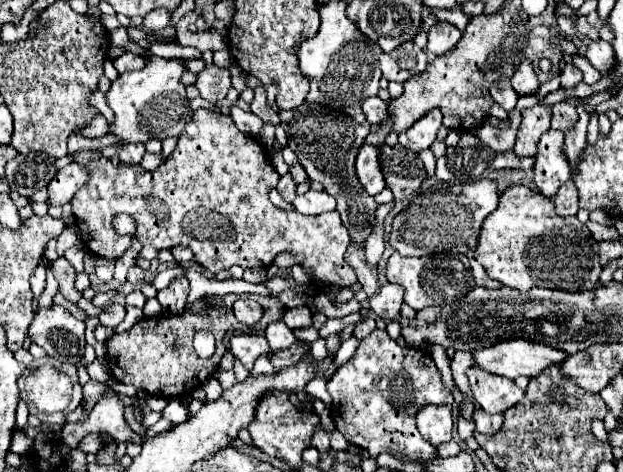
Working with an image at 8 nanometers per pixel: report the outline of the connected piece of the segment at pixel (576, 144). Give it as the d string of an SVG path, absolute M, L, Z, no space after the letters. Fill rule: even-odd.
M578 104L576 110L578 110L578 124L572 126L572 130L568 130L566 140L564 140L564 150L566 150L572 172L576 170L576 162L580 160L580 154L586 146L586 126L588 126L588 120L590 120L590 114L584 110L582 104Z

